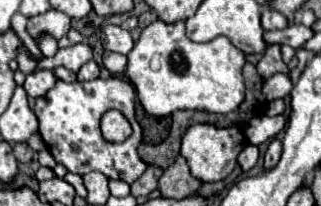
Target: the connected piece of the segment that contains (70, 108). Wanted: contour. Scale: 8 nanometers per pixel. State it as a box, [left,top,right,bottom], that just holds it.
[34,78,148,184]

